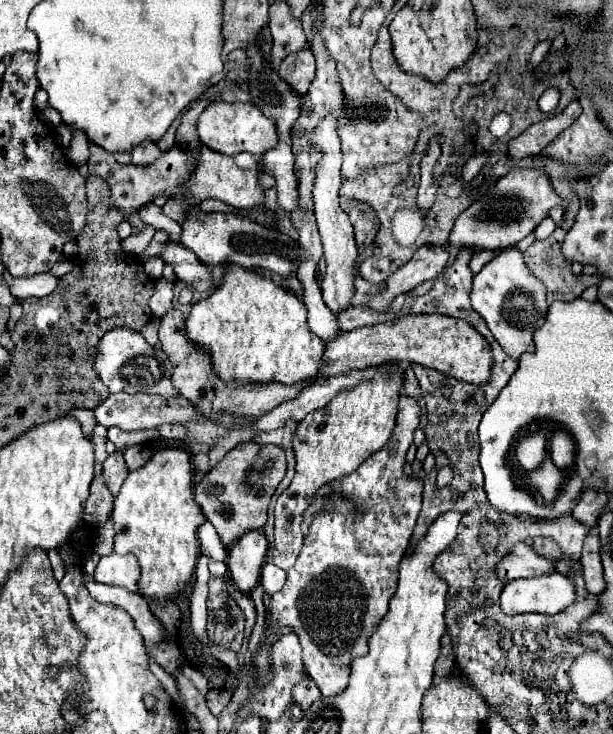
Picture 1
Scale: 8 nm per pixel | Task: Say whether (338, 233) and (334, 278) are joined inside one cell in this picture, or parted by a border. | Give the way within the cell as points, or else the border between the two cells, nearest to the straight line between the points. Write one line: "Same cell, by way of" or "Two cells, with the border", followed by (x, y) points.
Same cell, by way of (347, 257)

